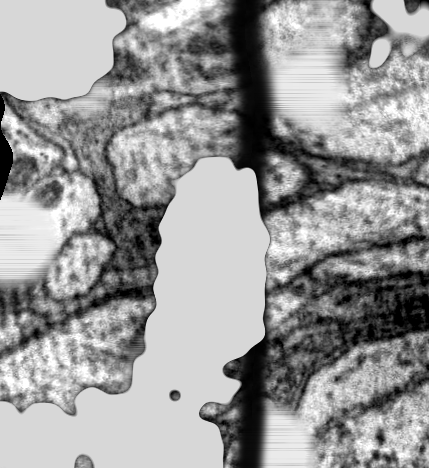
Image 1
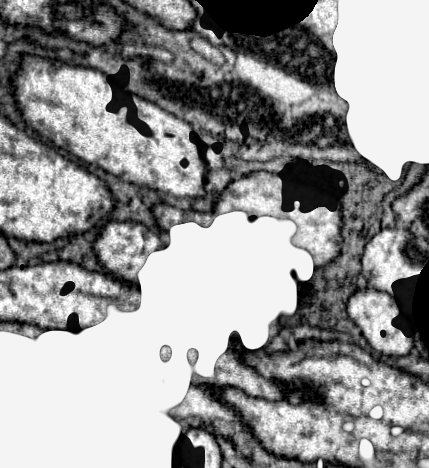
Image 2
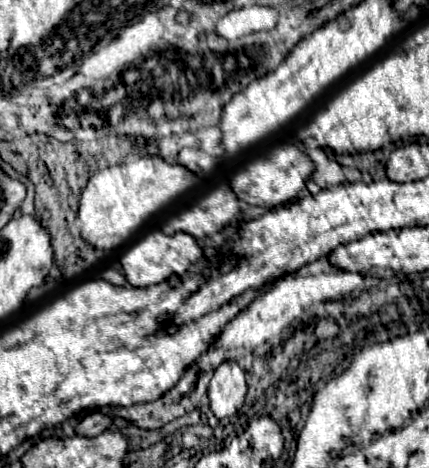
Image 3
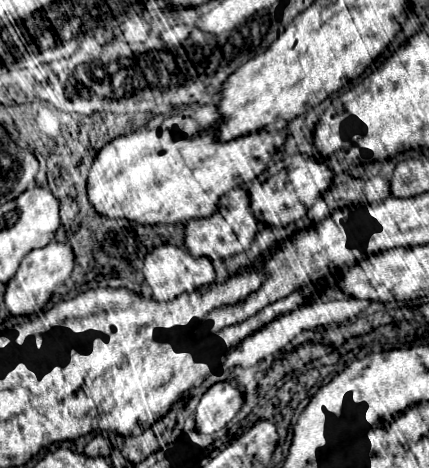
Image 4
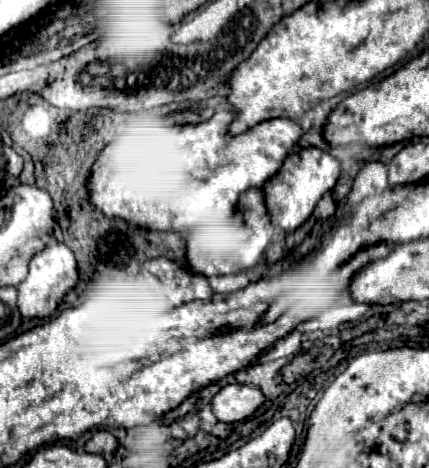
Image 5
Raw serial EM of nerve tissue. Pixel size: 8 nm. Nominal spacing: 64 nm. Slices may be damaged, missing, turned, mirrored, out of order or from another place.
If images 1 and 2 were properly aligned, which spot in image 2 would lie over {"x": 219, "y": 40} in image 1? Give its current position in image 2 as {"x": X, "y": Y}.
{"x": 247, "y": 111}

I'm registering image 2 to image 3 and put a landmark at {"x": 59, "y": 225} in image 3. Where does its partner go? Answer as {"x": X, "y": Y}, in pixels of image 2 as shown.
{"x": 352, "y": 234}

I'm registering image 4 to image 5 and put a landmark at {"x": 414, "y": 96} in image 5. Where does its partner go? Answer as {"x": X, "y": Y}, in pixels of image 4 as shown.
{"x": 406, "y": 94}

